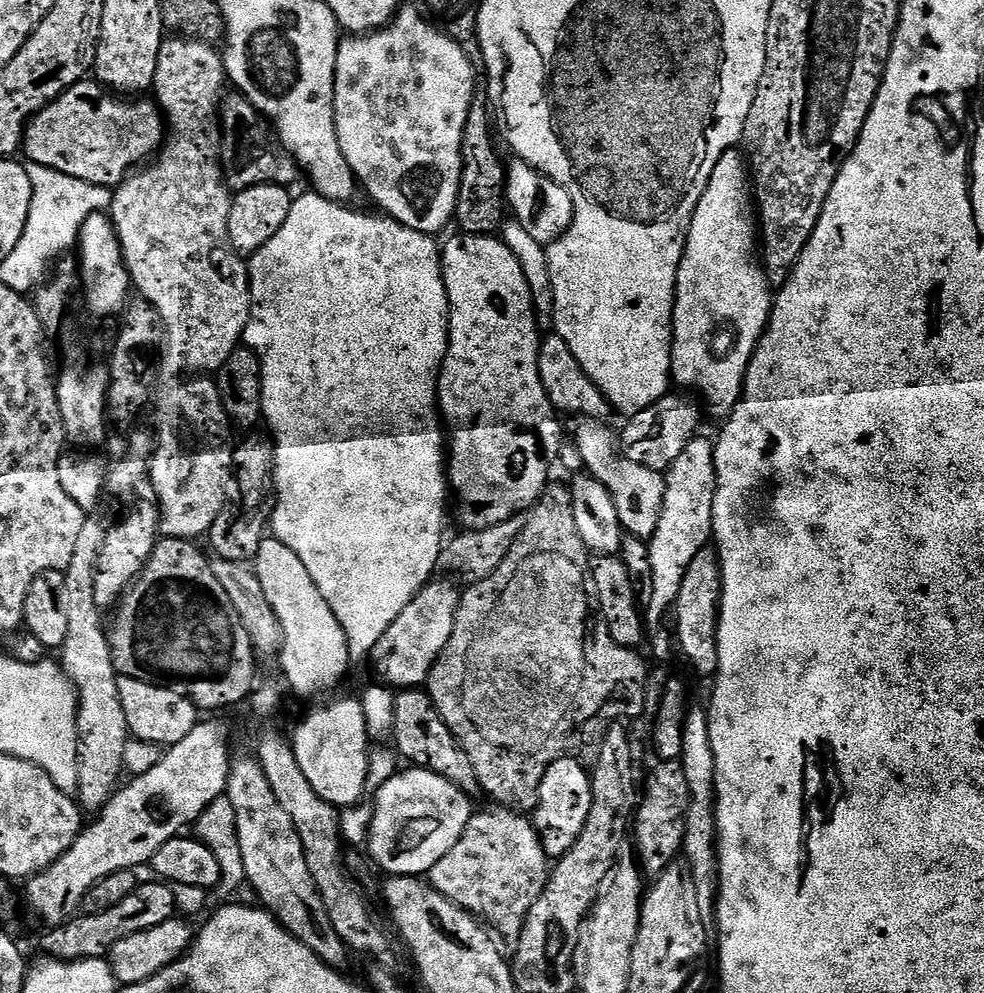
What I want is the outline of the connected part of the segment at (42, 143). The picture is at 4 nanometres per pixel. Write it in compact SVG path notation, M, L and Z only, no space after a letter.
M85 78L79 84L70 86L57 100L50 101L38 115L28 121L22 149L27 162L50 167L51 170L80 178L83 182L93 183L94 186L115 190L133 169L143 165L153 154L159 153L166 136L166 124L155 99L136 98L133 104L123 104L120 100L123 99L117 98L92 78Z

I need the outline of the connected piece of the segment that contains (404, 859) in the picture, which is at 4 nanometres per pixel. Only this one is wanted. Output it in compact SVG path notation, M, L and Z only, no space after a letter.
M415 766L397 771L386 786L382 786L374 794L374 803L372 804L372 825L368 835L367 851L374 861L375 867L381 873L388 876L419 876L423 877L432 867L438 858L445 854L450 854L454 842L462 838L462 830L470 822L474 811L474 805L471 804L469 793L462 791L454 782L434 774L428 768L418 768Z

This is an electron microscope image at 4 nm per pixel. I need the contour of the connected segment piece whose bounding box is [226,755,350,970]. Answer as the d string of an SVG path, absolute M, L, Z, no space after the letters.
M248 756L241 760L240 757L233 759L226 793L230 806L234 806L235 847L247 887L256 891L257 898L261 900L257 901L290 935L298 938L302 946L314 950L322 963L337 970L347 969L350 950L342 938L338 938L338 930L334 930L334 922L330 922L330 914L326 914L318 886L314 886L314 878L310 878L302 838L298 838L298 830L294 822L290 822L290 814L286 814L278 798L274 798L274 790L270 790L270 782L266 782L259 760Z

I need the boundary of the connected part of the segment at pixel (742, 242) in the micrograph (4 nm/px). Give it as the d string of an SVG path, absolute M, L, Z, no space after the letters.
M739 147L731 148L718 158L718 166L714 166L714 174L710 174L710 182L706 182L706 190L702 190L702 198L694 210L682 262L678 266L676 301L672 311L673 381L684 388L701 392L707 415L709 412L717 422L727 420L740 401L744 375L748 372L748 364L756 353L760 337L768 327L773 303L774 292L758 251L758 209L754 203L750 164Z

